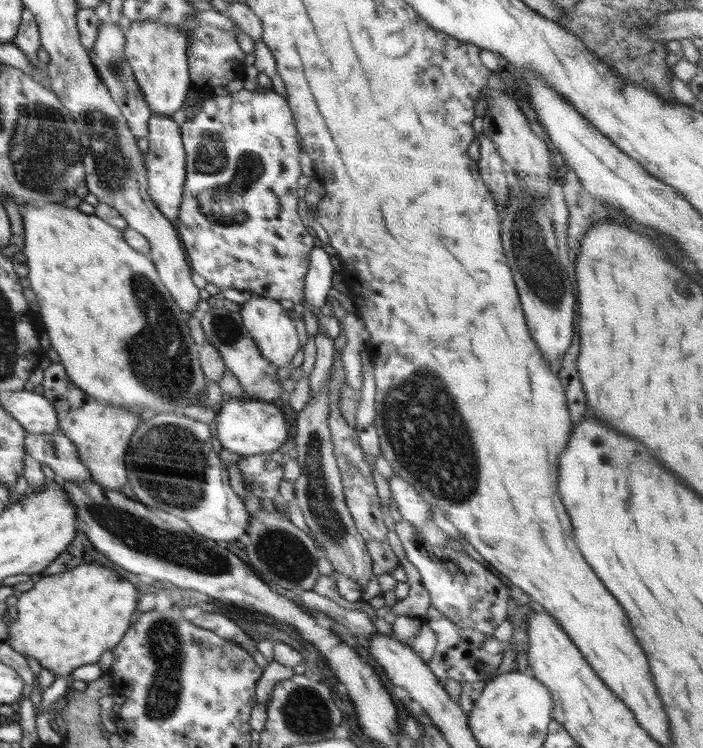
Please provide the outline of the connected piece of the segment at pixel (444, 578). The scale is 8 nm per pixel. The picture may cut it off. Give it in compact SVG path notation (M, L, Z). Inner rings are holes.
M397 517L394 532L399 536L402 548L406 552L406 558L412 562L412 566L419 571L424 588L429 592L431 606L449 618L460 628L473 628L474 630L492 637L494 630L507 620L509 588L498 579L496 572L484 568L481 564L473 560L464 550L456 552L452 548L444 546L430 545L426 539L414 528L414 524Z

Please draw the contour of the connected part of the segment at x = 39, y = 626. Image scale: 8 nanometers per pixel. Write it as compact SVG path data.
M84 564L84 566L78 566L78 568L74 568L74 570L70 570L66 573L60 573L55 575L50 575L47 577L42 577L39 581L34 583L32 588L26 592L18 594L18 602L17 602L17 617L8 622L9 625L9 645L22 656L31 656L38 661L38 664L42 668L49 668L55 676L69 676L73 672L75 668L78 666L97 663L98 659L106 657L108 651L112 650L114 646L116 646L126 631L128 627L134 621L132 618L132 614L135 614L136 605L138 604L138 590L136 586L132 586L131 582L128 580L124 580L120 574L116 573L116 571L108 570L108 568L104 568L104 566L98 566L98 564Z

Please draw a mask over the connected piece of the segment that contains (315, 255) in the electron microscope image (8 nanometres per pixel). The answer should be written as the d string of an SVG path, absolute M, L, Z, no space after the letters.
M317 245L311 250L308 272L304 278L304 298L308 304L322 308L327 302L328 290L333 287L331 280L335 271L330 255Z

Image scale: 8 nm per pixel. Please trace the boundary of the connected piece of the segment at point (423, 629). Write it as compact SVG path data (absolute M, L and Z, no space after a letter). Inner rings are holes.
M404 615L396 617L397 620L391 624L394 638L410 646L424 662L430 662L435 654L437 636L425 618Z

